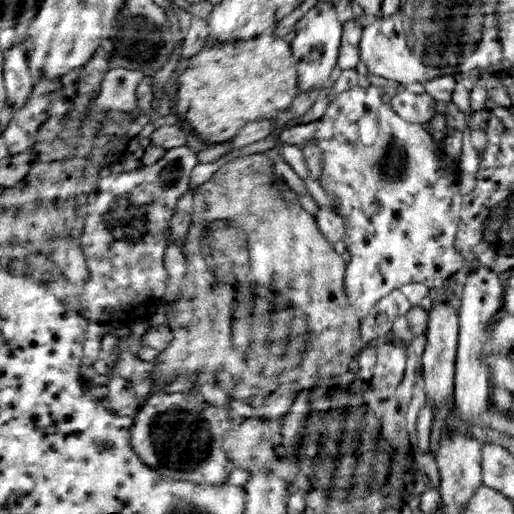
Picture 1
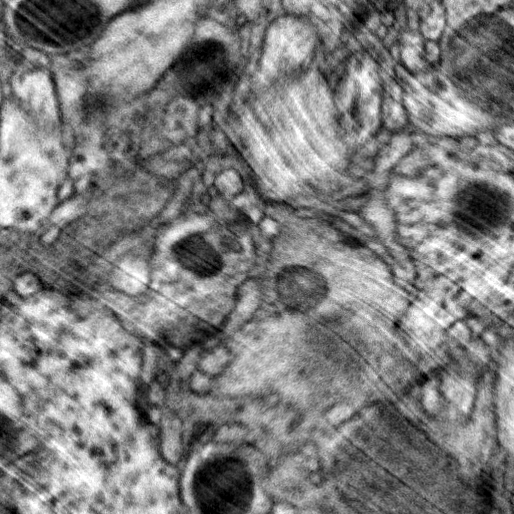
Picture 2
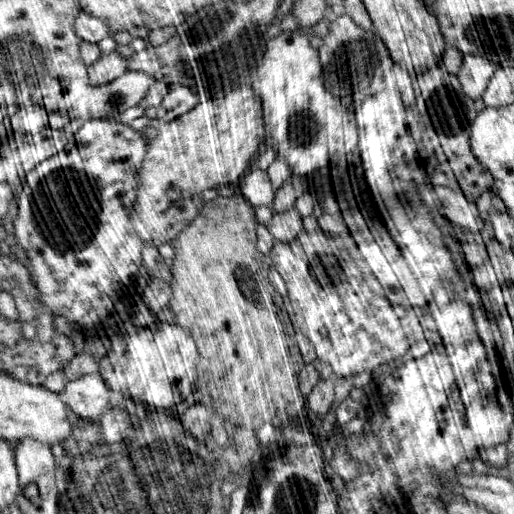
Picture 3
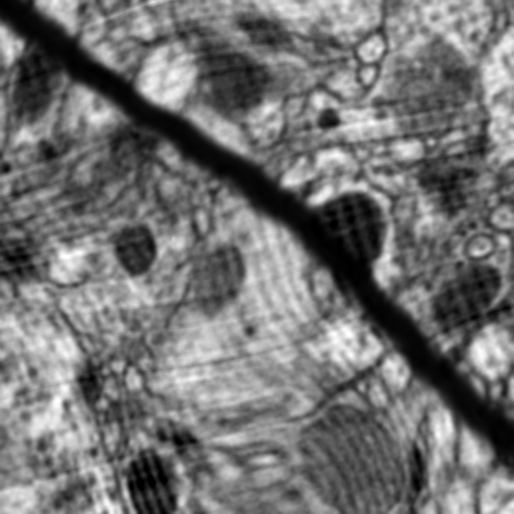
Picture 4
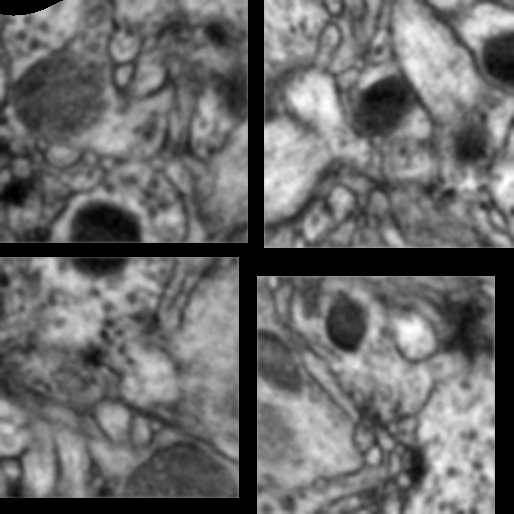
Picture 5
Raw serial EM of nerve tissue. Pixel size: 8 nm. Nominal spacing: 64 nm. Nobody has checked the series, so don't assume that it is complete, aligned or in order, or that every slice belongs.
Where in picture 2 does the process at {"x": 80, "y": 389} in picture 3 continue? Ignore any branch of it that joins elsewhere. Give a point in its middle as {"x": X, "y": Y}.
{"x": 458, "y": 391}

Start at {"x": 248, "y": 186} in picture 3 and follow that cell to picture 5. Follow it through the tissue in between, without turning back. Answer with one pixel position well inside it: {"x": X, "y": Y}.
{"x": 342, "y": 323}

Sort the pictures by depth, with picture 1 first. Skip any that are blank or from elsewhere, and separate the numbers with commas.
1, 2, 5, 4, 3

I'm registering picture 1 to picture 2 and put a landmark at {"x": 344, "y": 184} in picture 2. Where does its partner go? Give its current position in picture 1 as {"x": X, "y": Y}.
{"x": 299, "y": 112}

